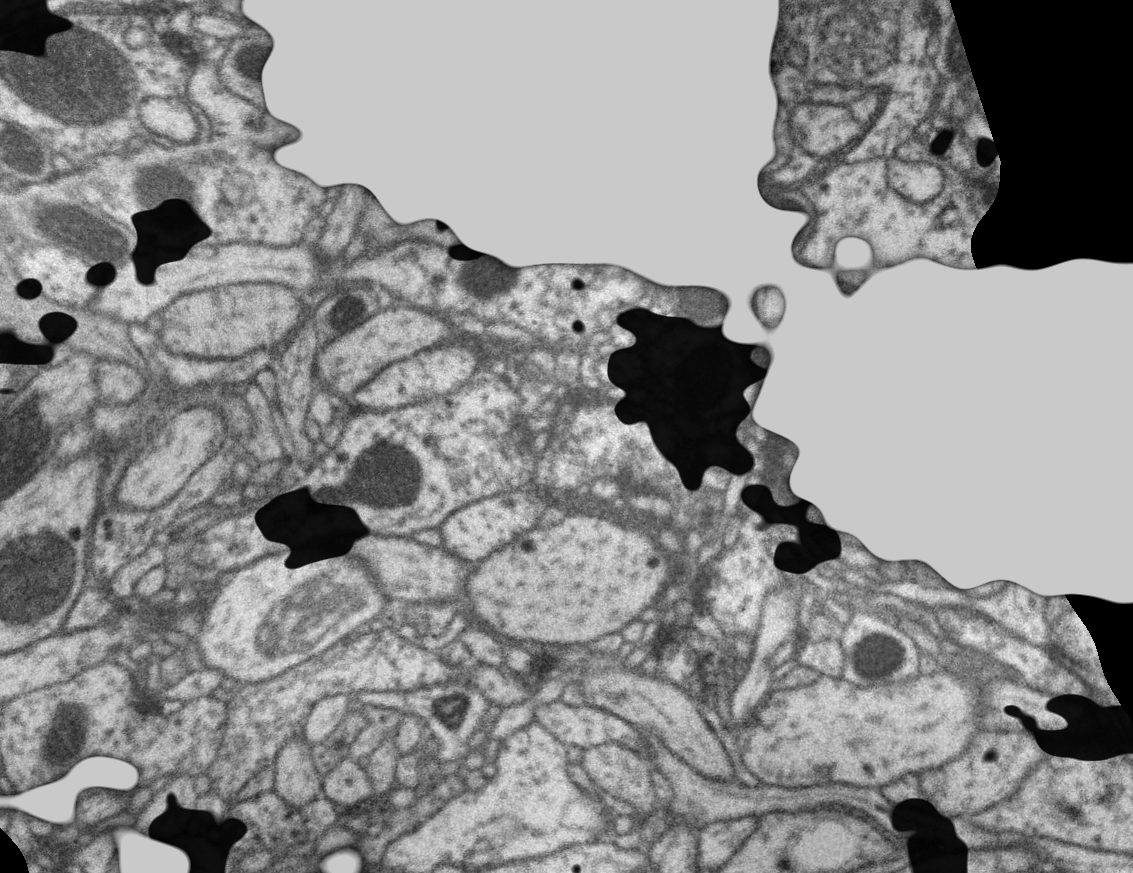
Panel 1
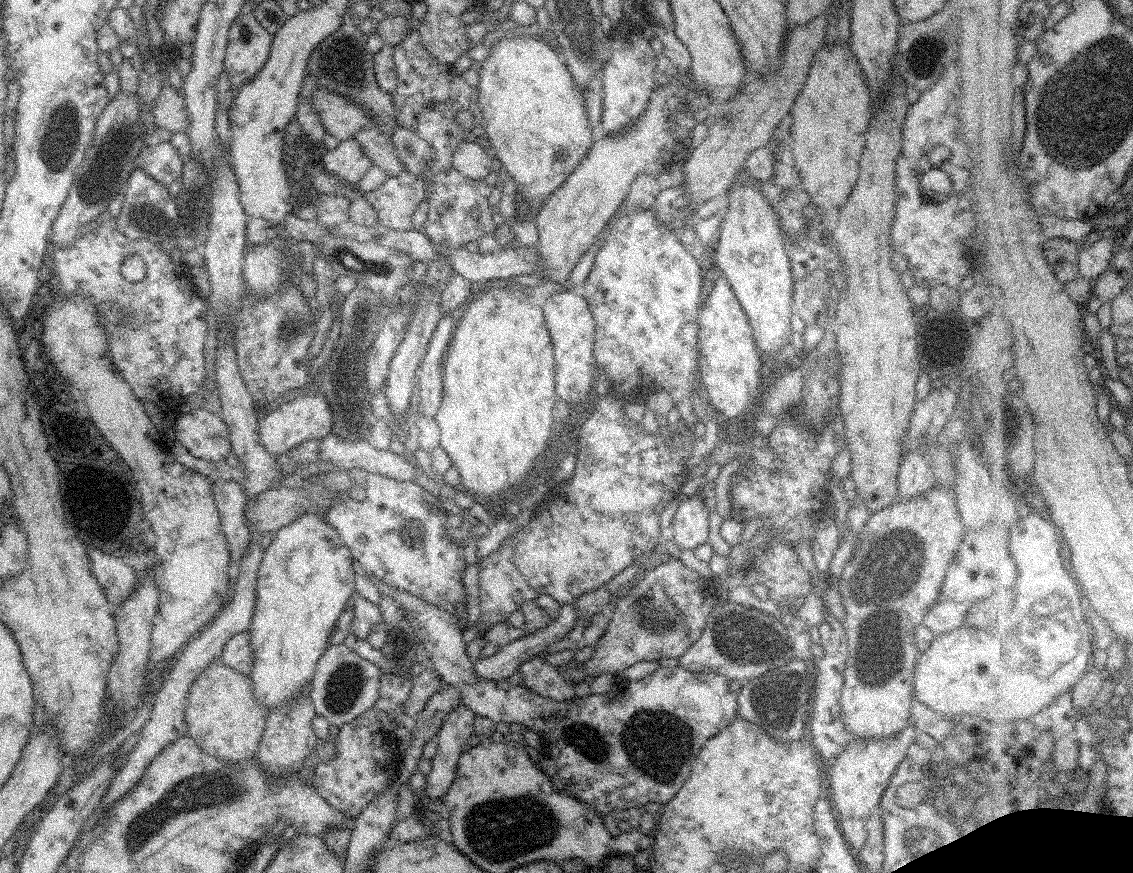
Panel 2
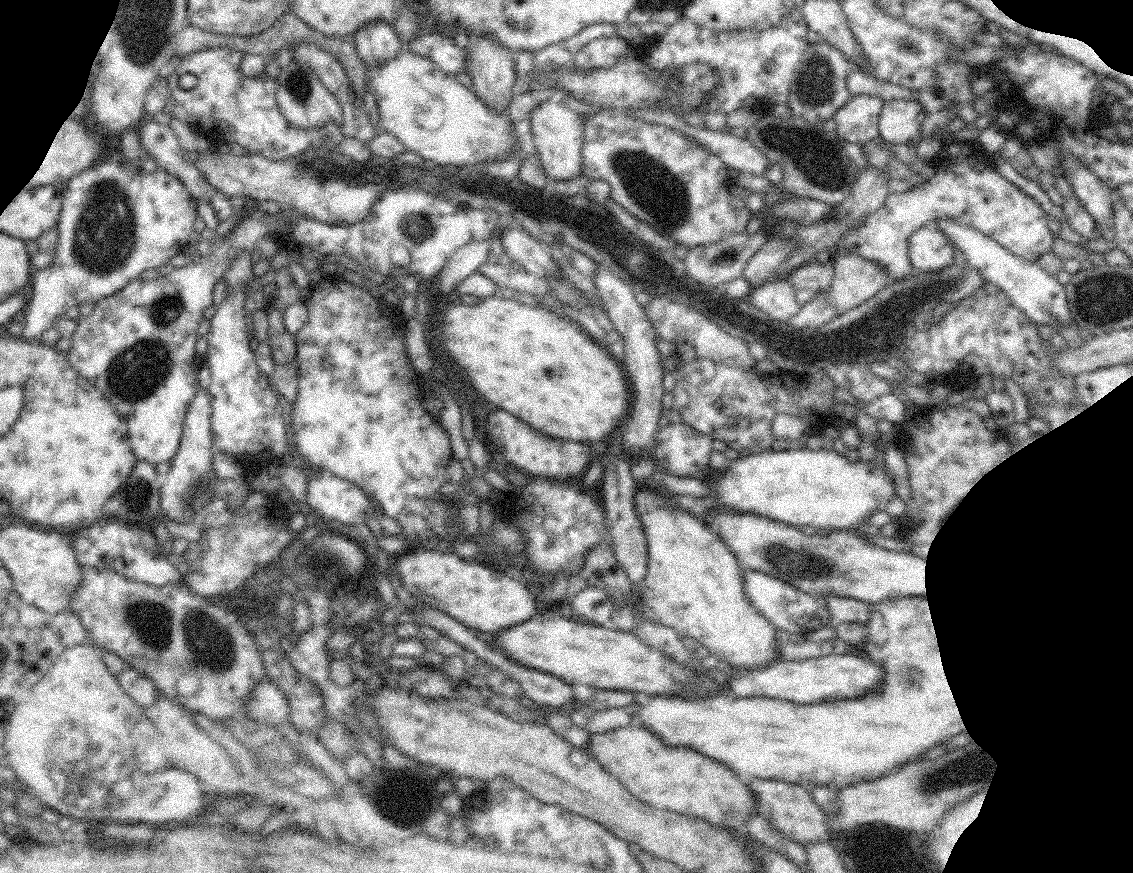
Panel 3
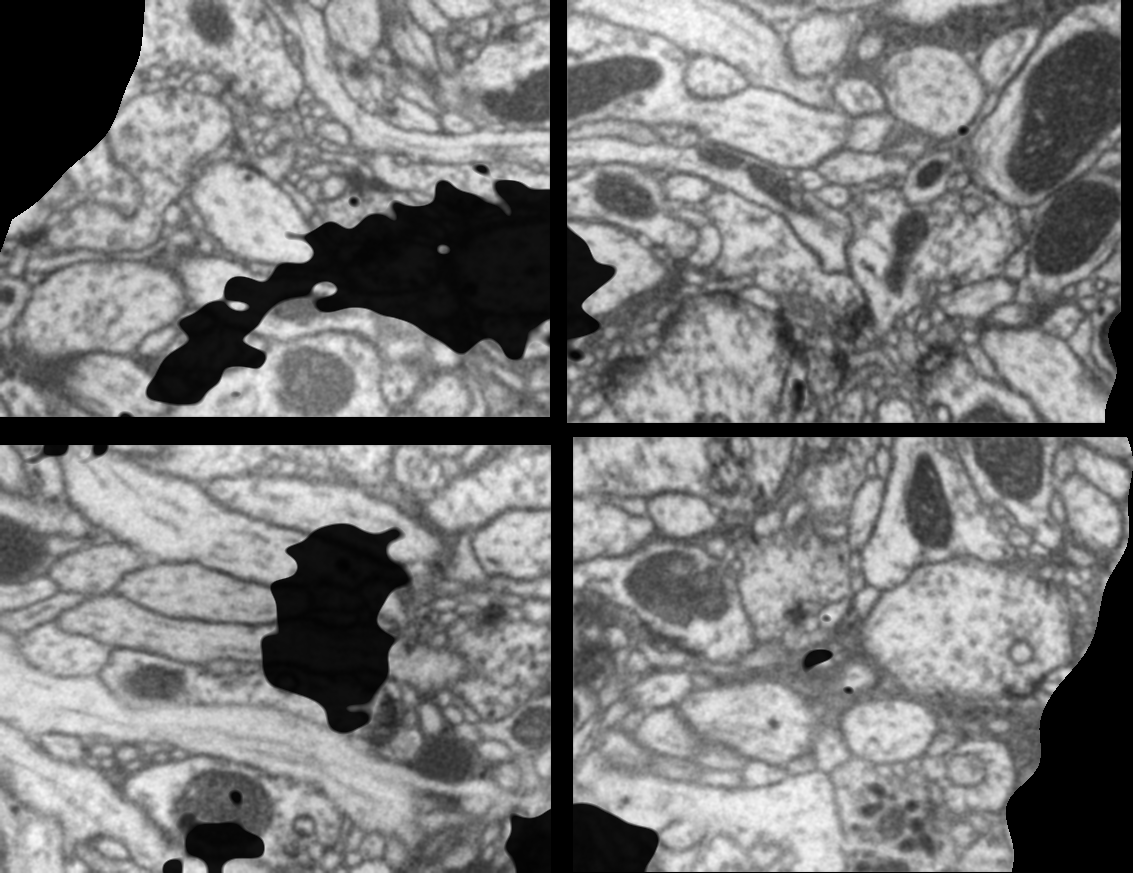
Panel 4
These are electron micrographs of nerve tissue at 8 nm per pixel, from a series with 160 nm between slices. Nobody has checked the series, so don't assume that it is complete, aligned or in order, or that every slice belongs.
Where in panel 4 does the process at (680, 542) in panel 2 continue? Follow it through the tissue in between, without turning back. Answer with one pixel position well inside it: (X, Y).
(676, 516)

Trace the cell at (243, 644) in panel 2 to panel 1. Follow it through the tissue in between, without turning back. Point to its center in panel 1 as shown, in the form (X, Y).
(906, 791)

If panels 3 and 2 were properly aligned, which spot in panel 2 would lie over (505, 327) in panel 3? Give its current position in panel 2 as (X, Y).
(478, 415)

